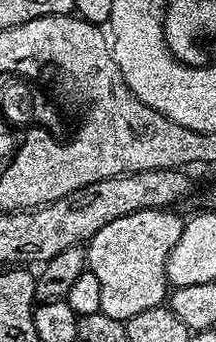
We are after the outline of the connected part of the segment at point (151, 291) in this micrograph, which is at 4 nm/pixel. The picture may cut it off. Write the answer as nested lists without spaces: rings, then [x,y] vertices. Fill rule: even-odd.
[[[172,208],[148,209],[135,211],[131,215],[123,215],[123,219],[115,219],[115,223],[107,223],[103,231],[99,231],[87,243],[88,272],[99,279],[99,291],[103,296],[99,299],[101,312],[119,321],[130,321],[139,311],[147,311],[151,307],[162,304],[167,297],[165,268],[167,255],[171,255],[171,247],[179,243],[179,235],[183,235],[186,218],[173,213]]]

